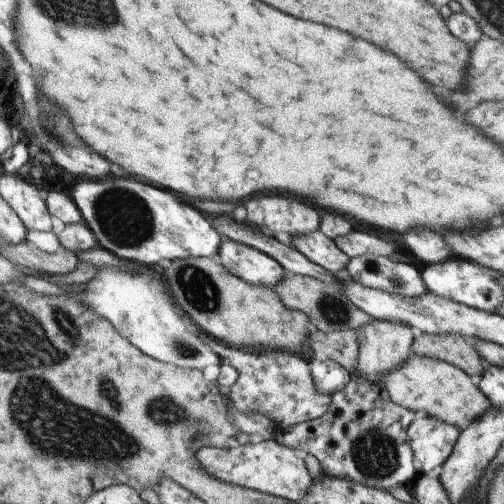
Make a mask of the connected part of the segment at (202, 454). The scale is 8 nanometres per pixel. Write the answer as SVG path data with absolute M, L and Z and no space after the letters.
M273 439L237 448L202 447L196 451L194 458L200 467L219 481L293 502L314 483L305 469L302 455Z

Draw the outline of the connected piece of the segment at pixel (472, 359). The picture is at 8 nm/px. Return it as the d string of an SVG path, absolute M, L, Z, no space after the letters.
M420 334L412 339L410 352L448 362L472 379L484 370L484 363L476 349L458 334Z

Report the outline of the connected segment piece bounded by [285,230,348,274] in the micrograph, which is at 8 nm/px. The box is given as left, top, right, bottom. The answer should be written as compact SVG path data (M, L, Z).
M319 230L303 236L291 236L285 241L303 254L307 260L321 266L323 270L336 274L344 272L348 256L345 256L333 241L323 236Z

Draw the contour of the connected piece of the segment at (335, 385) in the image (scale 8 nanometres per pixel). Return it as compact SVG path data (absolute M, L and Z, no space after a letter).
M307 358L310 378L317 393L333 395L340 392L349 380L349 372L339 364L329 361L312 360Z

